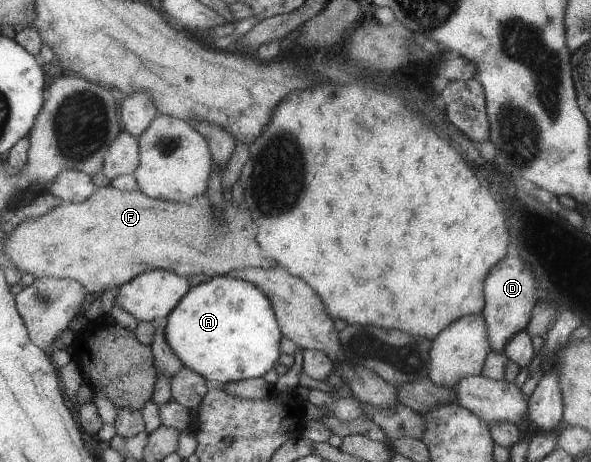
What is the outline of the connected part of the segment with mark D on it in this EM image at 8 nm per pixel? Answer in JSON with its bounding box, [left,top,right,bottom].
[481,257,538,352]

